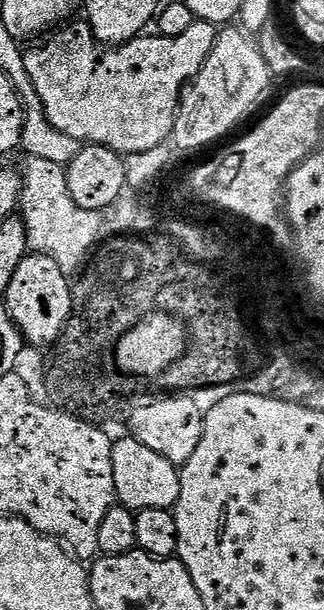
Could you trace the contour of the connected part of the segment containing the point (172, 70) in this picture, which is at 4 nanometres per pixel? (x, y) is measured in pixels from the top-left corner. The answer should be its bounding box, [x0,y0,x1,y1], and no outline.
[24,19,217,157]

